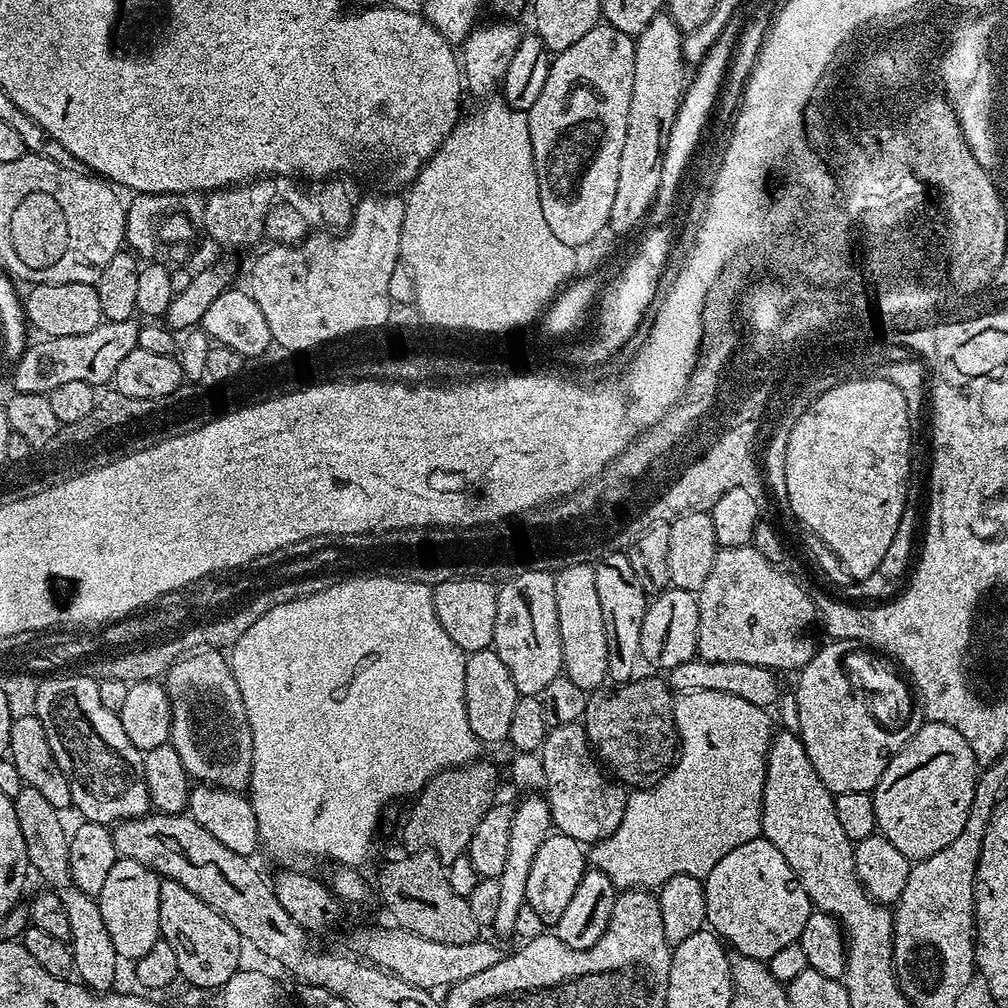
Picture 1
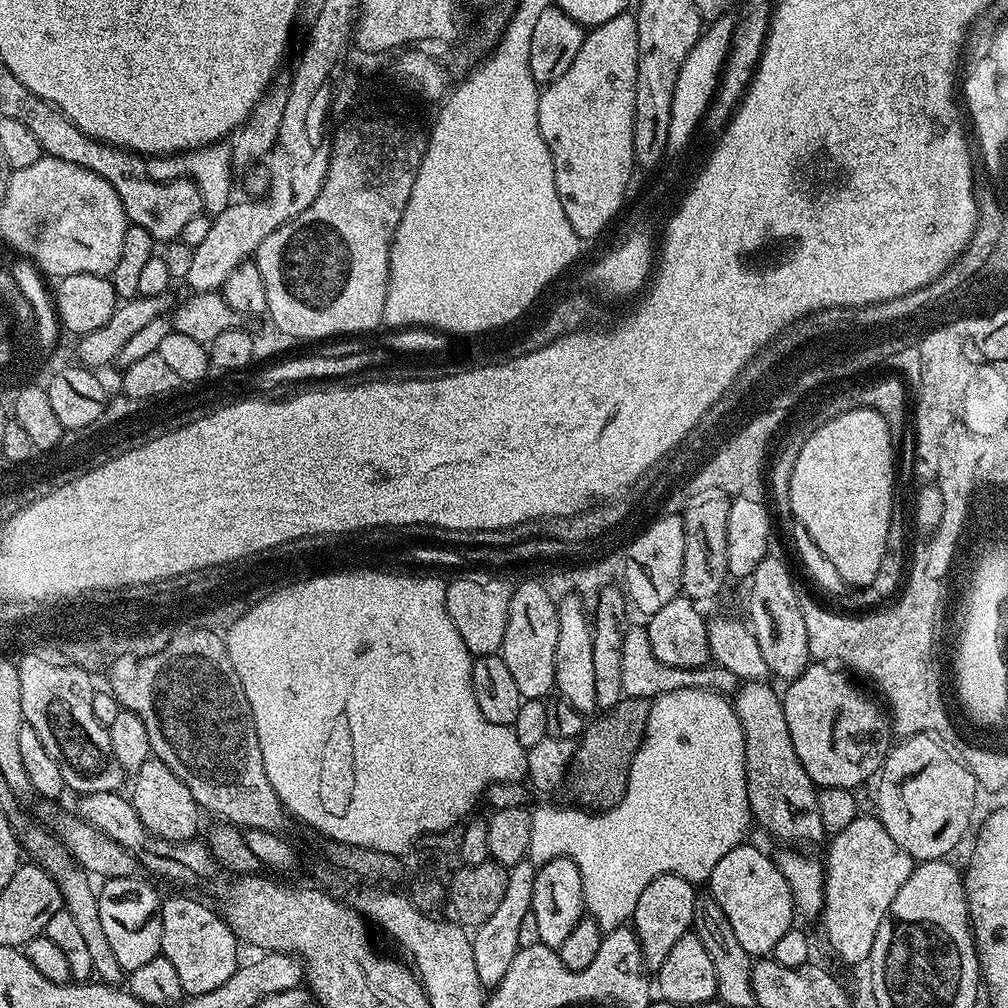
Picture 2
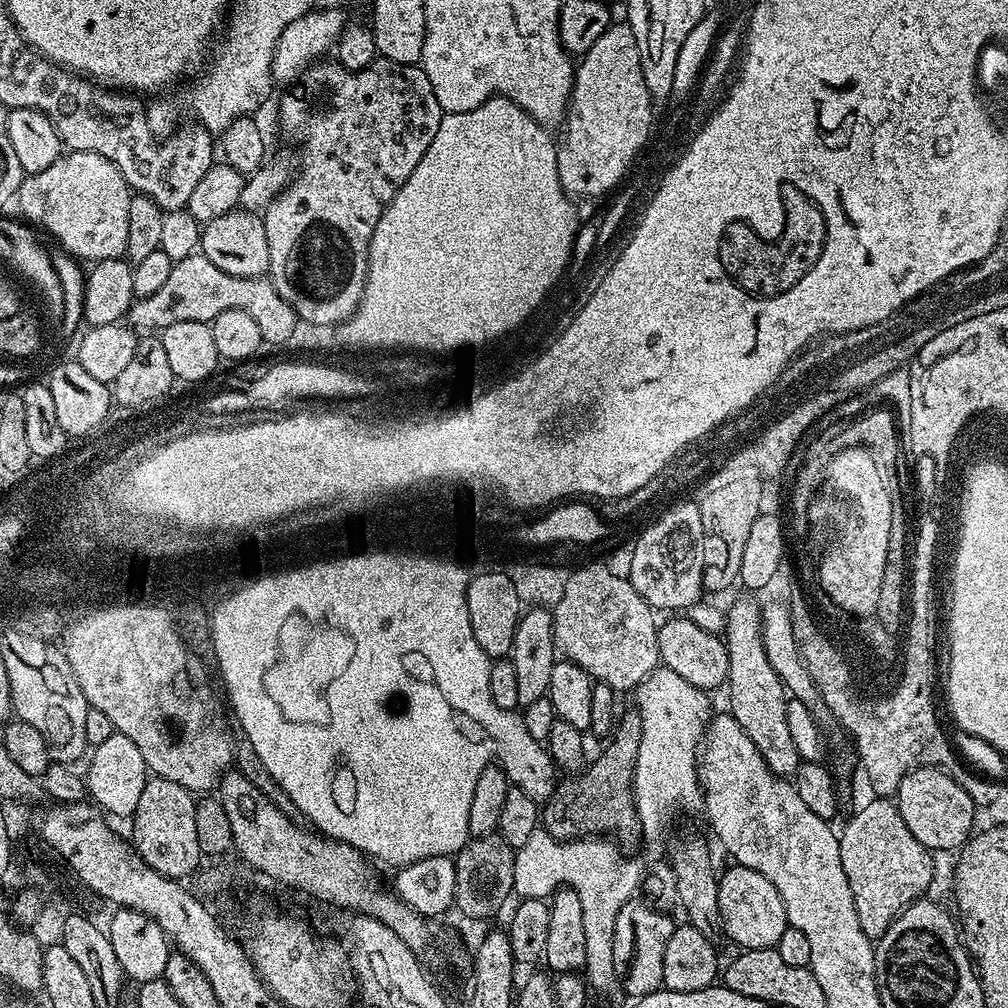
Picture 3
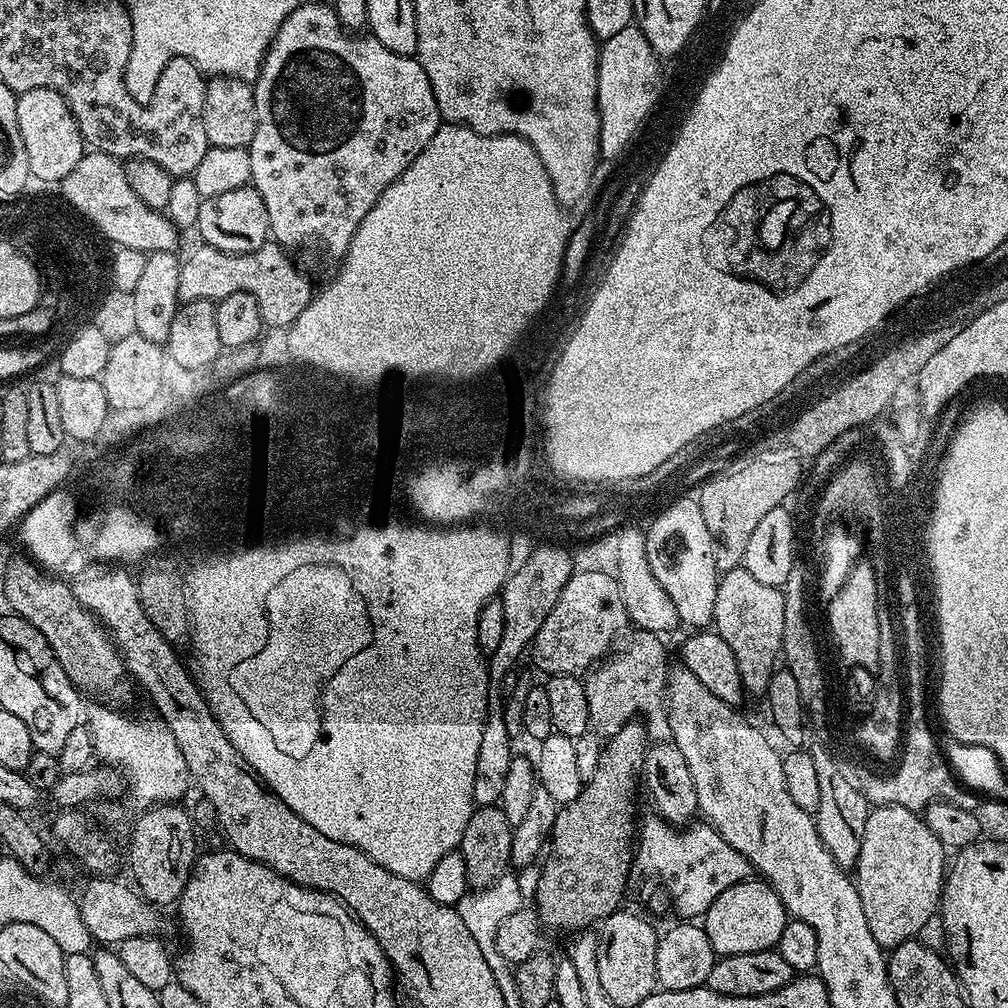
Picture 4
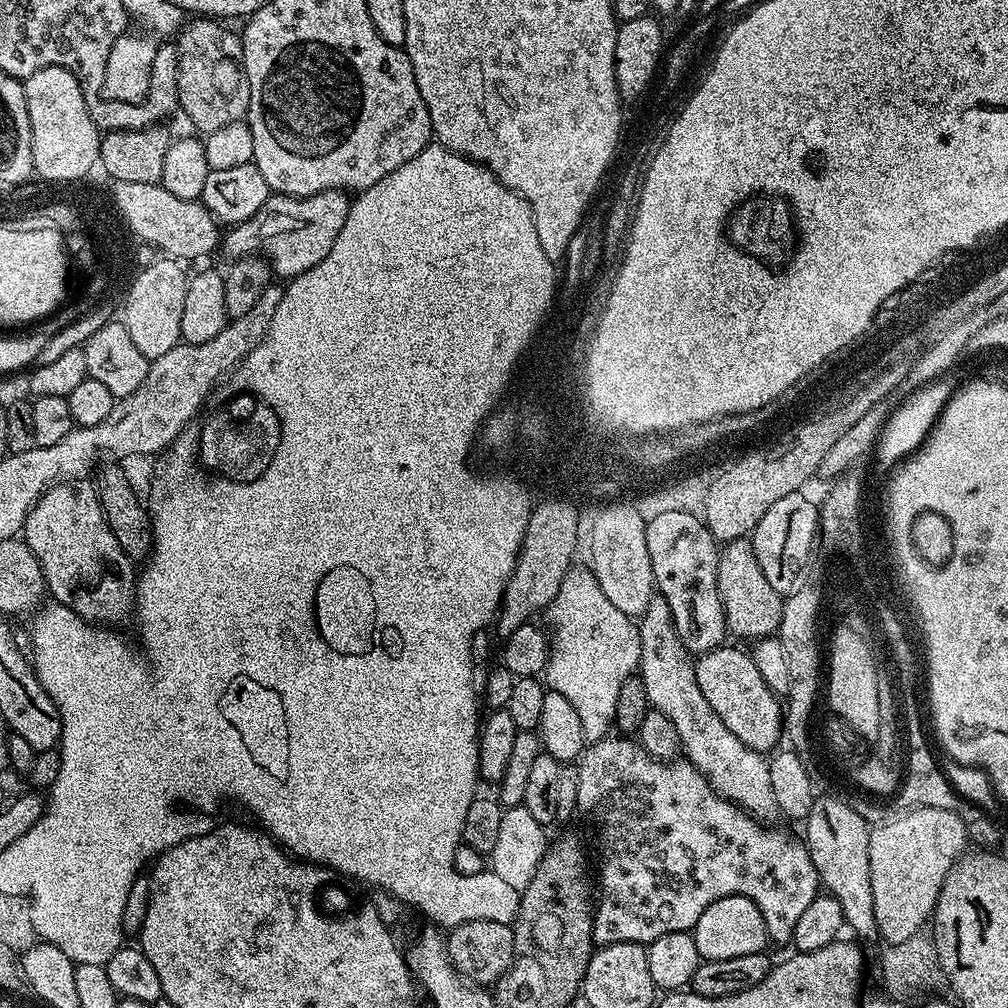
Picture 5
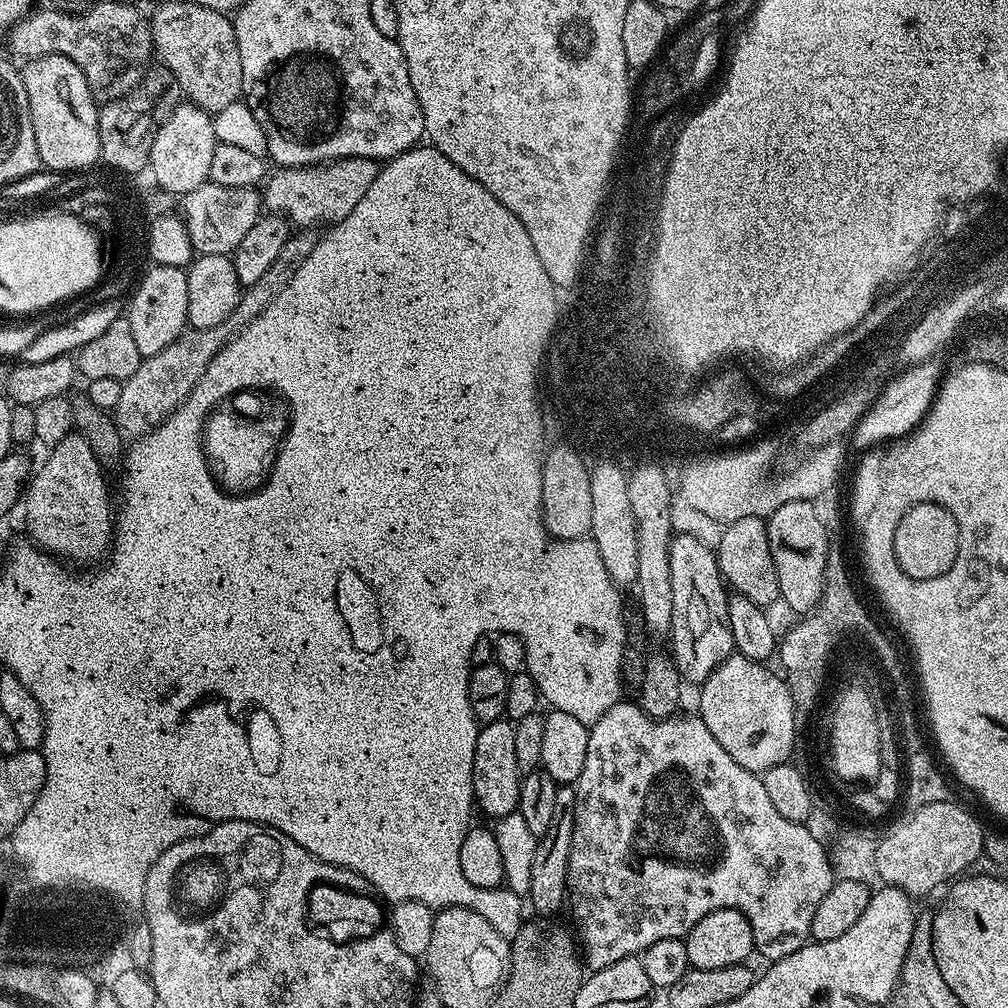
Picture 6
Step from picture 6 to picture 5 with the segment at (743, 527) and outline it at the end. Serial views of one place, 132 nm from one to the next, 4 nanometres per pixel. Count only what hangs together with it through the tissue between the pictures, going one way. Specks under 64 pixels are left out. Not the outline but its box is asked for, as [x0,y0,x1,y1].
[718,539,785,642]

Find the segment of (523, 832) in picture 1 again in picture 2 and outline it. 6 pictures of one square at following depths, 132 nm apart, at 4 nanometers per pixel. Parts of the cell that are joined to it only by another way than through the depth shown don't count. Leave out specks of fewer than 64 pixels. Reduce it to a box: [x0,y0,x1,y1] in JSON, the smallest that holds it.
[472,858,537,989]

